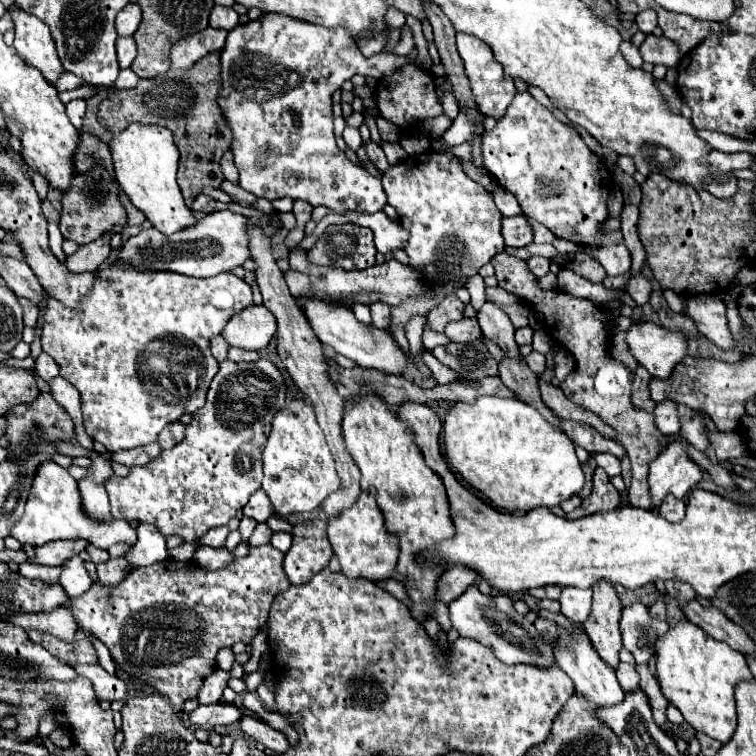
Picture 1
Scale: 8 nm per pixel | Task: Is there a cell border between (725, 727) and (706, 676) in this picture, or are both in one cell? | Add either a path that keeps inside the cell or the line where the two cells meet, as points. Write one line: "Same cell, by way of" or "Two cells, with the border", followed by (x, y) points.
Same cell, by way of (713, 703)

